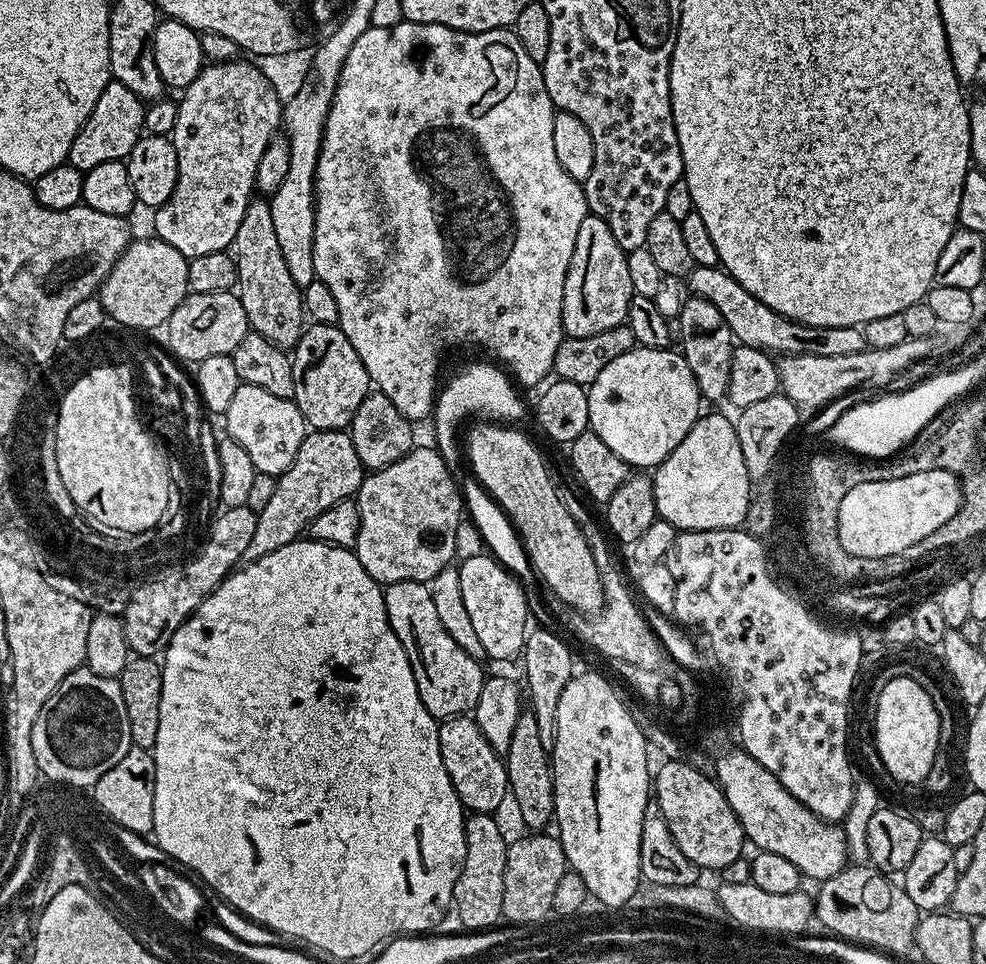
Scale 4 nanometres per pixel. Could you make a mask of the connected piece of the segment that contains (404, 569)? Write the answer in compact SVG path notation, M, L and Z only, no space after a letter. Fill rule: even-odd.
M413 447L398 462L369 471L354 499L360 511L356 557L381 586L413 580L428 584L456 560L454 534L462 519L462 492L435 447Z

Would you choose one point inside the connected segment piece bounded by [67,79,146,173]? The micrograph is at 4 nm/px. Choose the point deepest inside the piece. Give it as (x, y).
(116, 124)

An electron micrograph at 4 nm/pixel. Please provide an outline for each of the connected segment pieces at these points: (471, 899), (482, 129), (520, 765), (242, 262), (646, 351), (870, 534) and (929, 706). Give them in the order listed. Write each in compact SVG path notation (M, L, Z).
M473 812L464 821L466 862L452 895L454 916L456 912L460 919L459 927L464 930L495 929L504 915L502 890L506 890L506 854L509 841L504 840L504 832L496 818L487 812Z
M401 22L398 26L389 28L370 27L366 30L366 34L362 34L362 38L358 38L358 42L354 42L353 49L346 56L342 74L338 78L334 102L330 106L330 114L324 123L324 137L316 163L314 270L316 279L326 282L326 286L330 286L330 294L334 294L335 300L338 301L338 318L340 319L338 327L342 330L342 334L346 334L346 338L350 338L350 346L358 350L358 358L362 358L362 366L366 366L366 374L374 385L375 391L386 394L386 398L390 398L395 408L410 421L419 422L424 419L427 421L433 415L438 395L436 379L440 376L440 351L443 350L444 344L477 344L478 347L485 348L490 354L488 356L503 365L510 373L512 380L520 386L540 383L543 385L553 375L554 358L558 354L558 346L566 339L562 322L562 294L566 286L566 274L570 266L570 258L574 258L574 242L578 242L578 230L582 227L584 219L590 215L581 181L570 178L570 174L562 170L562 162L558 162L558 154L554 150L554 118L557 111L558 109L553 106L550 94L546 90L541 65L536 64L534 58L526 54L526 50L522 50L522 42L518 42L515 31L506 28L495 28L485 32L459 32L441 24L409 24L407 22Z
M530 710L521 711L518 726L514 726L514 734L510 738L510 750L504 761L508 771L510 796L520 807L520 820L528 830L544 830L553 823L556 811L556 787L552 781L552 762L549 745L542 742L542 733L538 730L538 722Z
M267 199L248 201L238 234L232 239L230 255L236 261L236 288L242 310L246 310L249 329L274 342L274 346L285 350L295 348L306 327L304 297L294 278L290 278L290 270L286 270L286 258L282 258L282 249L278 247L274 214Z
M631 348L626 354L614 358L614 362L609 362L603 368L602 374L598 374L598 378L587 385L587 389L589 429L598 434L598 438L602 438L602 442L606 442L606 446L610 446L610 450L614 450L618 458L622 458L622 462L636 470L655 469L671 454L674 446L678 446L678 442L686 438L694 422L702 415L702 397L698 382L684 355L672 348Z
M924 466L918 474L906 474L906 478L862 482L851 488L834 508L842 550L860 559L886 558L929 537L958 513L963 502L961 477L950 471L947 467Z
M909 677L894 678L882 688L876 713L876 752L884 768L900 784L923 785L942 746L938 710L930 694Z

